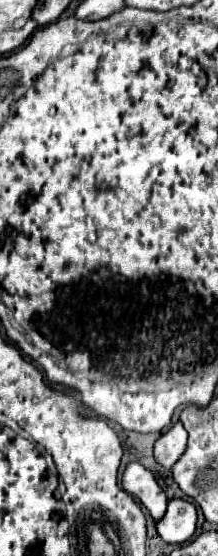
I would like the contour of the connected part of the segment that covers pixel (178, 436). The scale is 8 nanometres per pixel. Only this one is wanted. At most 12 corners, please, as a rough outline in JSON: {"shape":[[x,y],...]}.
{"shape":[[177,421],[155,443],[155,461],[169,469],[187,449]]}

